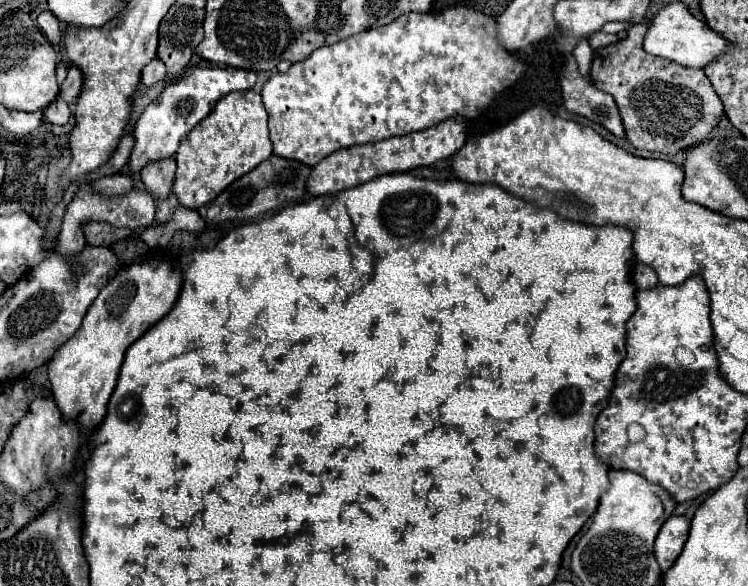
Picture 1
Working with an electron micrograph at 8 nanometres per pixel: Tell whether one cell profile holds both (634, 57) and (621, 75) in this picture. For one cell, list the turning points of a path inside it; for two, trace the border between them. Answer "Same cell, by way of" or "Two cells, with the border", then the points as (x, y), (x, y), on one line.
Same cell, by way of (626, 68)

